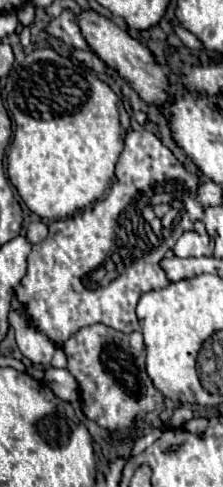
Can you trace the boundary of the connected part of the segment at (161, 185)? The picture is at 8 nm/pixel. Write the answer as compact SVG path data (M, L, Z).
M127 133L125 149L117 161L115 181L105 199L73 217L53 221L45 241L33 245L27 259L27 275L17 287L17 299L37 329L59 347L81 327L103 323L123 333L139 331L135 305L147 291L169 285L159 261L177 243L177 239L193 229L197 219L203 219L203 207L195 199L197 175L187 171L175 155L159 141L155 133Z

